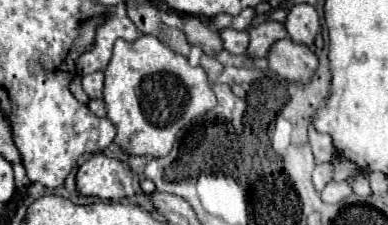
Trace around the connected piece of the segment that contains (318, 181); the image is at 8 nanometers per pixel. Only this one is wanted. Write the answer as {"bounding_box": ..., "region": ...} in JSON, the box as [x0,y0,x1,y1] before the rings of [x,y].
{"bounding_box":[313,162,333,190],"region":[[[325,162],[325,164],[317,164],[313,170],[313,184],[317,190],[323,190],[327,182],[333,180],[333,164]]]}

